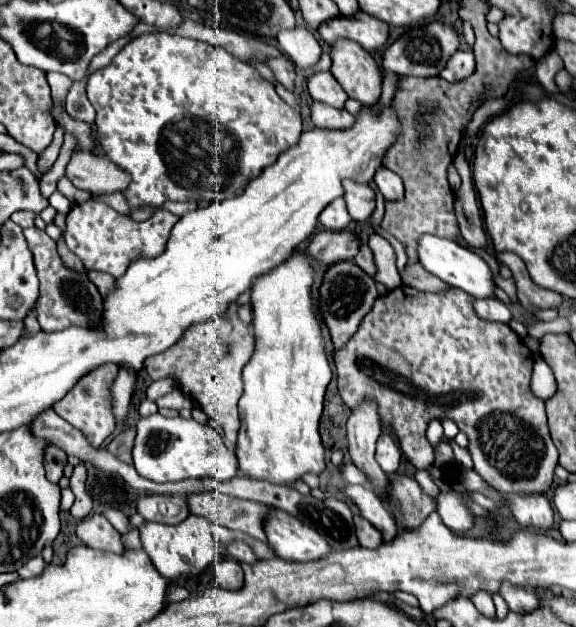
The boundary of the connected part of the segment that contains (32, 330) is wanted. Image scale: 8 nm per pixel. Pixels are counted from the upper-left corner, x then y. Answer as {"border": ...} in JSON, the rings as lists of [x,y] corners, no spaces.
{"border":[[[36,302],[31,307],[31,310],[29,310],[25,320],[25,334],[23,337],[28,337],[31,335],[34,335],[35,333],[39,332],[41,330],[41,327],[37,321],[37,314],[35,310]]]}

